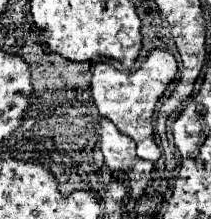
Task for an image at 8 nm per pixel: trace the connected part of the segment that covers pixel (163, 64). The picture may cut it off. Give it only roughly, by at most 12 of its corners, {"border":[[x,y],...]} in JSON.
{"border":[[151,50],[135,74],[93,64],[99,116],[157,162],[153,112],[177,62]]}

